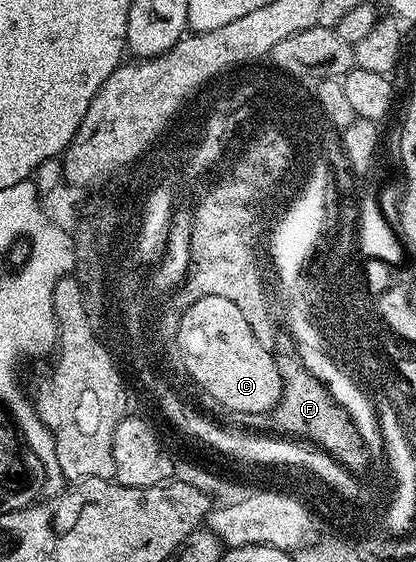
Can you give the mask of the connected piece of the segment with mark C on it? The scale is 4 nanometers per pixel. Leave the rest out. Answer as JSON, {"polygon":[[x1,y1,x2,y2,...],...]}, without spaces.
{"polygon":[[199,296,191,308,177,317,178,350,188,374,206,384,217,400,227,400,230,408,251,408,255,414,269,413,281,398,283,373,278,372,271,349,252,334,244,314,228,298]]}

